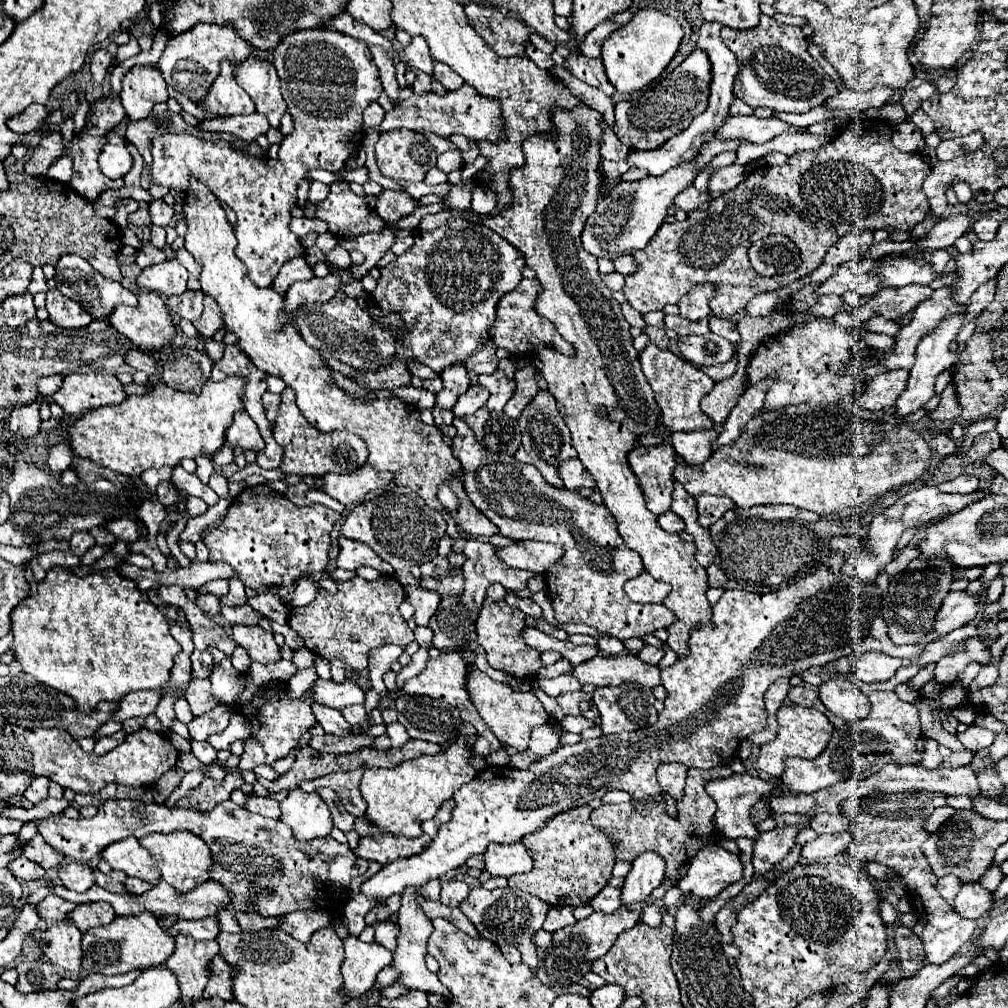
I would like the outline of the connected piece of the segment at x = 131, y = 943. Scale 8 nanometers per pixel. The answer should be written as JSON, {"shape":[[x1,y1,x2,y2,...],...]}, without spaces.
{"shape":[[152,912,138,916,116,916,114,922,86,930,82,936,82,968,98,974,126,974,138,968,150,968,152,964,164,964,174,952,174,938,158,926,158,918]]}

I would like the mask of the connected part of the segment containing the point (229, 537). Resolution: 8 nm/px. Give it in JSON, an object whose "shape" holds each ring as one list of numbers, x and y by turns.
{"shape":[[248,486,234,498,226,516,204,534,212,562,230,564,240,580,252,588,290,586,306,572,324,572,328,566,330,532,340,512,322,506,296,506,286,496,264,486]]}

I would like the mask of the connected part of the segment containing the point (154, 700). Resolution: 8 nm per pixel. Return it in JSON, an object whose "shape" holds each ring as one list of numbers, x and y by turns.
{"shape":[[136,690,132,694,126,694,120,700,120,708,114,712,114,720,124,722,128,718,146,718,148,714,154,714,160,696,162,690]]}

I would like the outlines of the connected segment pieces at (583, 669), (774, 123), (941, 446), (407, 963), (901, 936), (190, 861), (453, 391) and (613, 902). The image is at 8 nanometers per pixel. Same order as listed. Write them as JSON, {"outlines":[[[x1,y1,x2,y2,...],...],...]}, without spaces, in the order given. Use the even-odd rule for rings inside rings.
{"outlines":[[[634,654,626,656,594,656,592,660,584,662,584,666,576,666,572,674,578,678,580,684,600,686,620,686,628,682,636,682,640,686,654,688,660,684,660,668,640,660]],[[730,116,722,128,714,134,718,140,744,140,744,142,768,142,780,132,798,132,800,128,780,122,778,118,760,120,756,116]],[[938,434,936,436,936,452,938,454,952,454,952,452,956,452,956,442,948,434]],[[432,880,426,882,424,886,408,886,408,890,404,890,402,894,402,908,400,908,400,916,398,916,398,926,400,926,400,936,398,936,398,948,396,948,396,956,394,956,394,966,400,970,400,980,402,984,406,984,410,990,430,990,430,992,438,992,446,999,450,999,452,995,442,982,438,980,436,974,432,974,426,964,424,964,424,956,426,956,426,940,432,934,432,922,430,918,420,910,418,906,418,898,428,898,428,900,440,900,440,880]],[[898,926,894,940,896,940,898,954,900,954,900,958,902,958,900,968,902,968,906,974,918,972,918,970,924,966,924,946,922,946,920,938,916,938,910,928]],[[172,832,172,834,148,834,140,840,140,844,150,850,150,854,158,860,158,868,162,872,162,880,174,886,180,894,204,884,210,880,210,850,202,838,192,832]],[[464,364,458,366,446,366,440,372,440,378,444,382,442,392,436,394,436,406,438,408,452,408,460,394,464,394,470,386,470,376]],[[606,886,592,902,590,906,594,910,602,910,602,912,616,912,622,904,620,904,620,888,612,888]]]}

